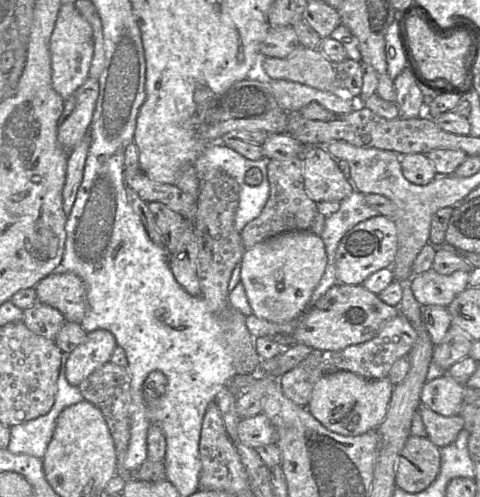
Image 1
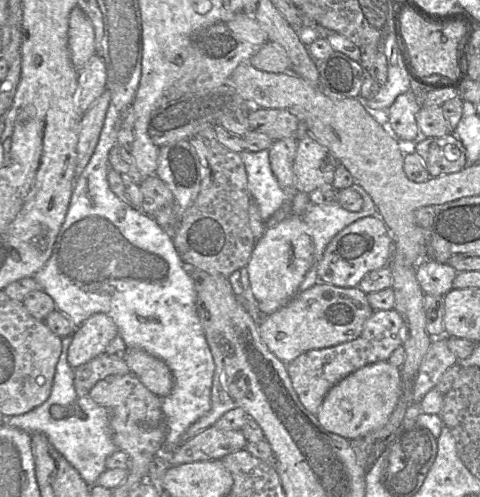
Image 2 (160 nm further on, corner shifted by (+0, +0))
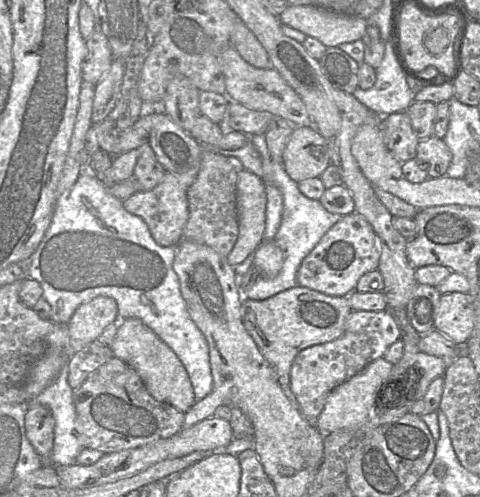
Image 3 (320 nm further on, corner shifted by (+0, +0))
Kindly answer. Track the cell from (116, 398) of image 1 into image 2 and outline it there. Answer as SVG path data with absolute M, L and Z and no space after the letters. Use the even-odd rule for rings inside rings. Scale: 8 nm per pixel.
M105 352L74 368L74 387L78 396L87 396L98 381L109 375L125 375L129 372L124 359L111 357Z

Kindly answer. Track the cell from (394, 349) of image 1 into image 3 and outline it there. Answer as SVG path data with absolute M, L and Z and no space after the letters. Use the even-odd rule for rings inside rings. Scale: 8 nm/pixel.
M389 309L382 311L352 310L339 338L301 350L292 362L291 389L301 413L307 419L315 421L321 414L326 399L333 389L361 372L376 359L383 357L389 346L399 339L401 339L401 332Z

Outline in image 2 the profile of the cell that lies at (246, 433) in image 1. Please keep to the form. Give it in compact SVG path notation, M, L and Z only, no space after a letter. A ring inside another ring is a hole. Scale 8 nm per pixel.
M211 426L183 442L167 459L170 466L221 459L244 449L246 443L241 430L220 430Z

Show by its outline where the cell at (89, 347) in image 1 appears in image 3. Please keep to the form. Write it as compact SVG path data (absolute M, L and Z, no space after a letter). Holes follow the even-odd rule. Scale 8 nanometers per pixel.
M97 296L80 305L67 324L72 352L78 352L96 341L103 330L117 320L117 317L117 302L107 296Z

